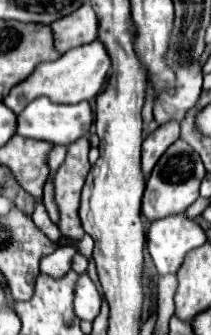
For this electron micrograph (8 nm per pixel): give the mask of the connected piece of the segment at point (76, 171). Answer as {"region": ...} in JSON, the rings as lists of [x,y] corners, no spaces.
{"region":[[[78,138],[68,146],[66,160],[54,174],[54,202],[58,204],[60,222],[56,224],[61,234],[75,240],[84,236],[84,230],[80,226],[78,218],[78,204],[80,204],[80,192],[86,180],[86,174],[90,170],[88,162],[88,150],[90,142],[88,138]]]}

